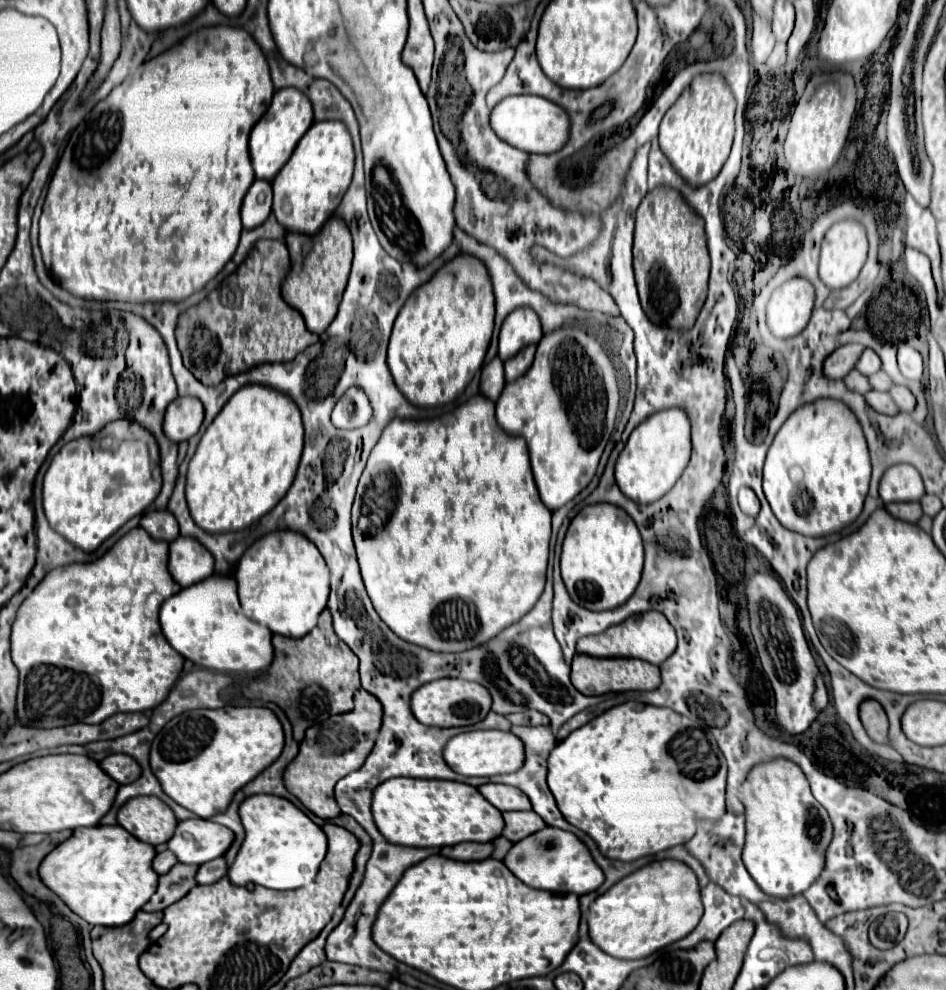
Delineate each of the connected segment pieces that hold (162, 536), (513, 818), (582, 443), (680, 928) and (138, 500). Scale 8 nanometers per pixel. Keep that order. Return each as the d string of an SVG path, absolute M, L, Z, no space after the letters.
M146 511L140 519L140 527L158 541L174 541L178 533L178 523L170 511Z
M512 811L512 813L502 813L502 817L506 823L502 835L512 843L546 827L546 823L534 811Z
M574 327L556 329L544 335L538 343L532 367L520 379L506 383L500 399L496 401L496 421L508 435L518 435L526 439L536 487L542 503L550 511L556 511L572 501L596 475L596 467L606 441L614 431L618 401L620 395L616 375L608 355L594 337Z
M654 861L600 895L588 911L588 935L604 953L618 959L644 959L688 935L702 915L696 875L680 861Z
M136 421L108 423L92 437L66 443L52 459L42 489L50 527L74 547L90 553L114 535L128 519L144 513L162 487L156 439Z

